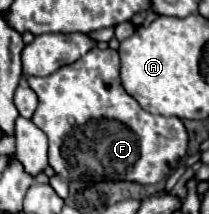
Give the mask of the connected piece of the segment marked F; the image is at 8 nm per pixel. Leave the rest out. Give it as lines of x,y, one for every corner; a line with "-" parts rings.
92,47
76,63
46,77
26,77
38,95
36,127
48,137
48,163
64,181
132,181
152,185
166,179
186,155
188,133
178,117
150,115
120,83
120,59
112,49

